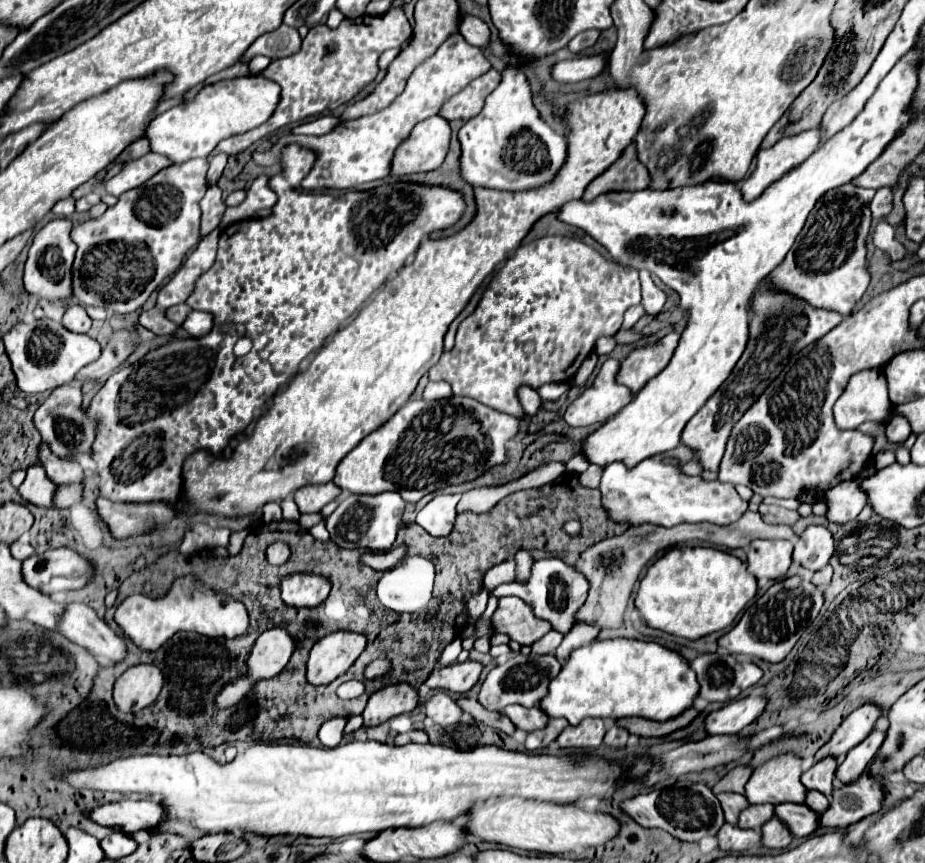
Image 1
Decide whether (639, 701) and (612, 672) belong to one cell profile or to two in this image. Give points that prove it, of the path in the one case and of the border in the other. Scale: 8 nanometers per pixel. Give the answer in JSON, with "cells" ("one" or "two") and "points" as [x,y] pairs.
{"cells":"one","points":[[631,683]]}

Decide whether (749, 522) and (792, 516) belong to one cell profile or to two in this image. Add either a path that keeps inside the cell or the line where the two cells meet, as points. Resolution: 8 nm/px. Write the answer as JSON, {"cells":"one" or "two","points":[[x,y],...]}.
{"cells":"two","points":[[759,512],[762,516],[762,519],[767,524],[782,524],[792,526]]}

